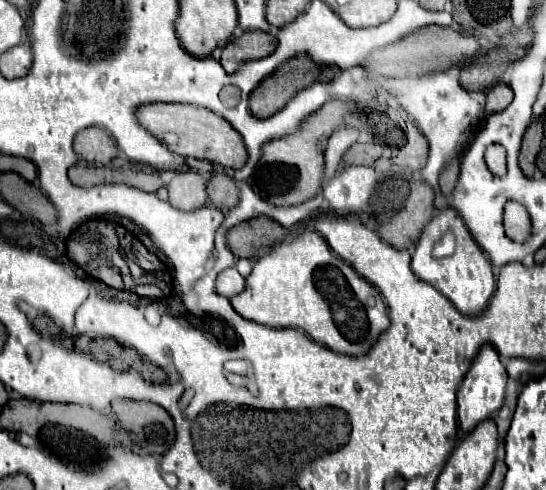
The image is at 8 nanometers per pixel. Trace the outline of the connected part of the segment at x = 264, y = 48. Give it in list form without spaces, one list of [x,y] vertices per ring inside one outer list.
[[[261,30],[255,32],[243,32],[239,38],[233,38],[231,42],[227,42],[227,46],[223,48],[223,56],[221,56],[221,64],[223,68],[233,74],[235,62],[245,62],[245,60],[257,60],[257,58],[265,58],[269,56],[273,50],[277,48],[277,40]]]

